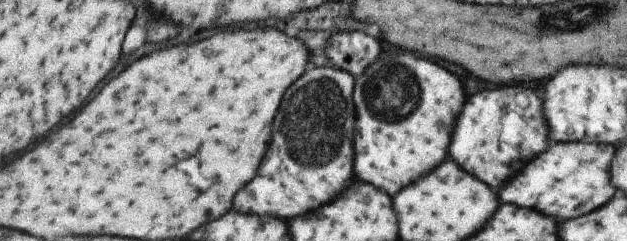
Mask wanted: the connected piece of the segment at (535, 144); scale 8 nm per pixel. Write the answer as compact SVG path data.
M502 86L470 96L454 124L450 158L470 176L498 190L502 182L548 148L546 138L550 130L542 108L540 96L524 86Z

